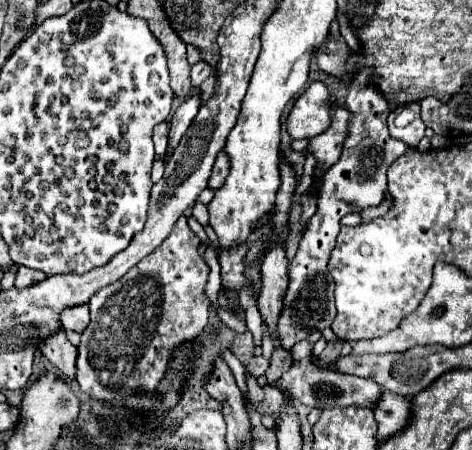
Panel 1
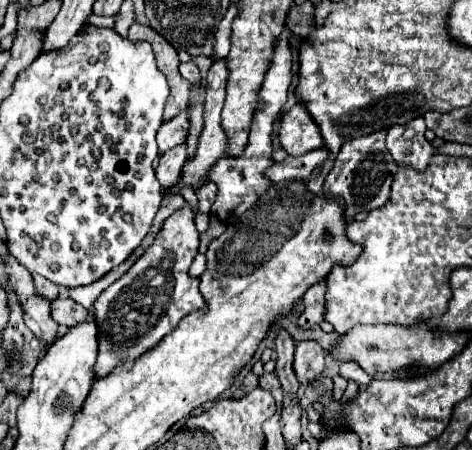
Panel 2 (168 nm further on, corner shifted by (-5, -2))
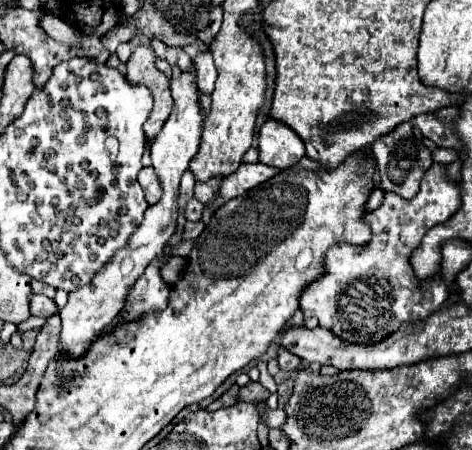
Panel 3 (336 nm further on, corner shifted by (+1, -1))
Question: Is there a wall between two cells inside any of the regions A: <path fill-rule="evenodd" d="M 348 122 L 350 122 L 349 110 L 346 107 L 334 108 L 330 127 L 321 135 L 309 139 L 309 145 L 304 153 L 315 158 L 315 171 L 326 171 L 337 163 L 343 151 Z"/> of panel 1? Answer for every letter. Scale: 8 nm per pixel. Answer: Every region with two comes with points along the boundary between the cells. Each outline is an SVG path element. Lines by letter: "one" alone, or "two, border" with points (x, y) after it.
A: one

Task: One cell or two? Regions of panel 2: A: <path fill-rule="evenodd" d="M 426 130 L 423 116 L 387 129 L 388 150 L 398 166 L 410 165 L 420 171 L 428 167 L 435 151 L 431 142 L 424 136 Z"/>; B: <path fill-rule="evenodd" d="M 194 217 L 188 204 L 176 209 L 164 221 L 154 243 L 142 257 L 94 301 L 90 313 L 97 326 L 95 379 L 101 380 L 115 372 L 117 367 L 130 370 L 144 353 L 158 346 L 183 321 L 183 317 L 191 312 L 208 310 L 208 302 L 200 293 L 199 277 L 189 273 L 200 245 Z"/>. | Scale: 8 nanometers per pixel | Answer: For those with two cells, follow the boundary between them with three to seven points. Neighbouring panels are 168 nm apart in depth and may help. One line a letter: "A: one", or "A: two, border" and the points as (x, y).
A: one
B: one

